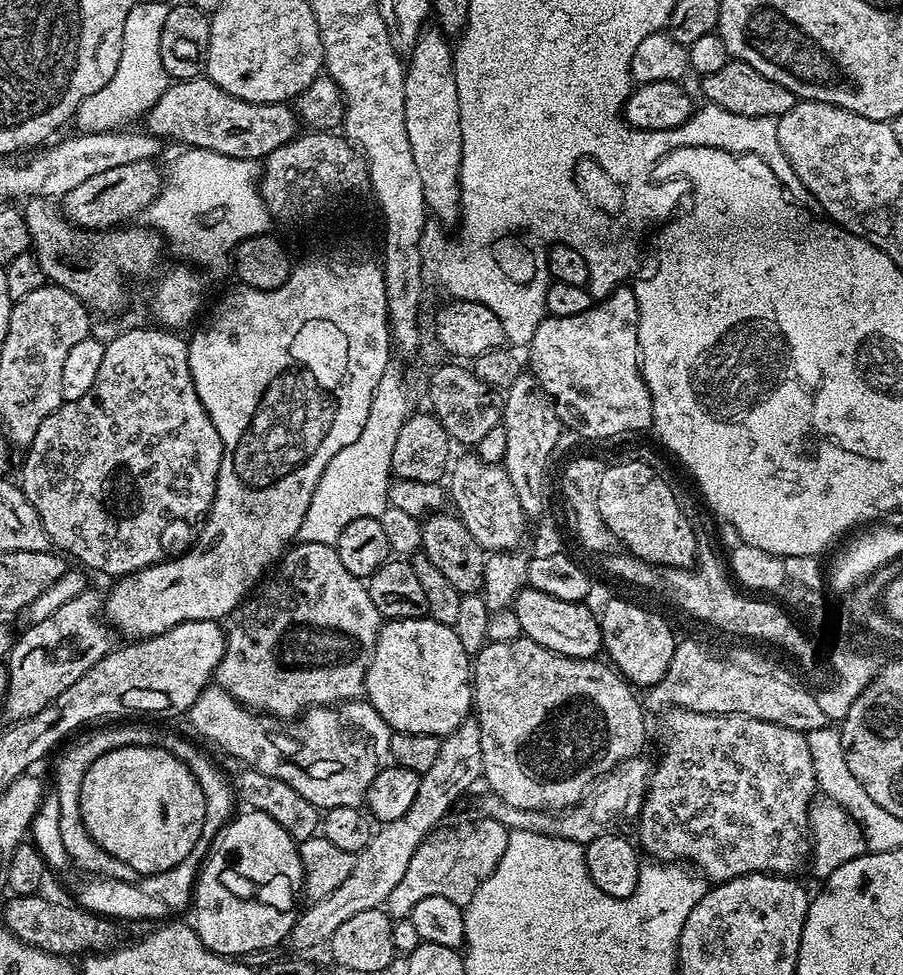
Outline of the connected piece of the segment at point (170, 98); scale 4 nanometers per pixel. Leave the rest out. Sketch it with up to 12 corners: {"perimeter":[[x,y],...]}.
{"perimeter":[[169,83],[147,131],[263,161],[298,135],[287,103]]}

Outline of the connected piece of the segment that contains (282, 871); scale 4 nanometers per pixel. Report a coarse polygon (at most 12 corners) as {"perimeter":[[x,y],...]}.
{"perimeter":[[244,810],[220,829],[194,889],[211,952],[289,939],[297,841]]}

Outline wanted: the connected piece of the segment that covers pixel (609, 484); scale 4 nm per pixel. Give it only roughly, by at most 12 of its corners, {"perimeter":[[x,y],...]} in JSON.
{"perimeter":[[640,460],[609,463],[606,526],[646,563],[691,569],[692,520]]}

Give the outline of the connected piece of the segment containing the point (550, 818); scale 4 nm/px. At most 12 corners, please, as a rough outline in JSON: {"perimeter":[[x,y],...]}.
{"perimeter":[[633,756],[570,810],[508,810],[504,824],[588,845],[639,817],[650,764]]}

